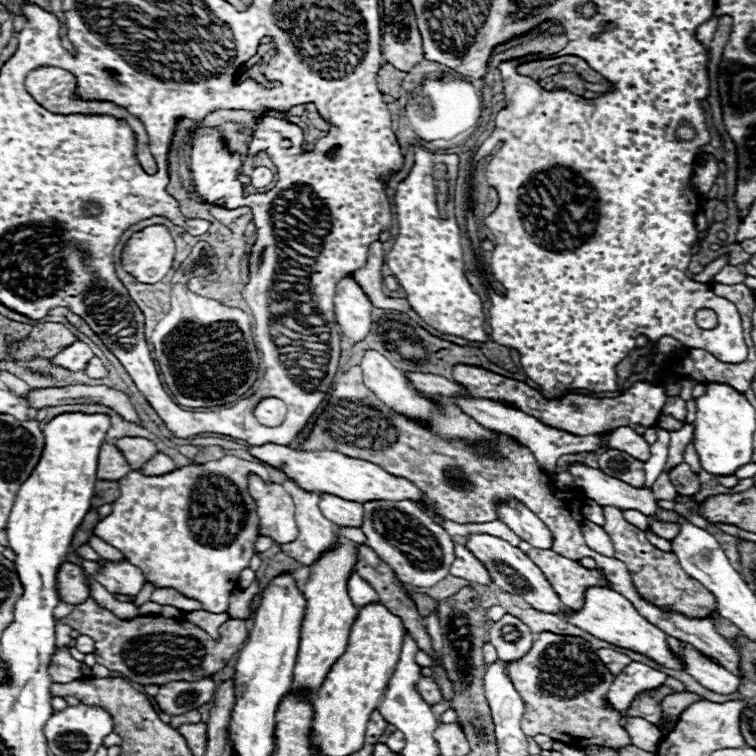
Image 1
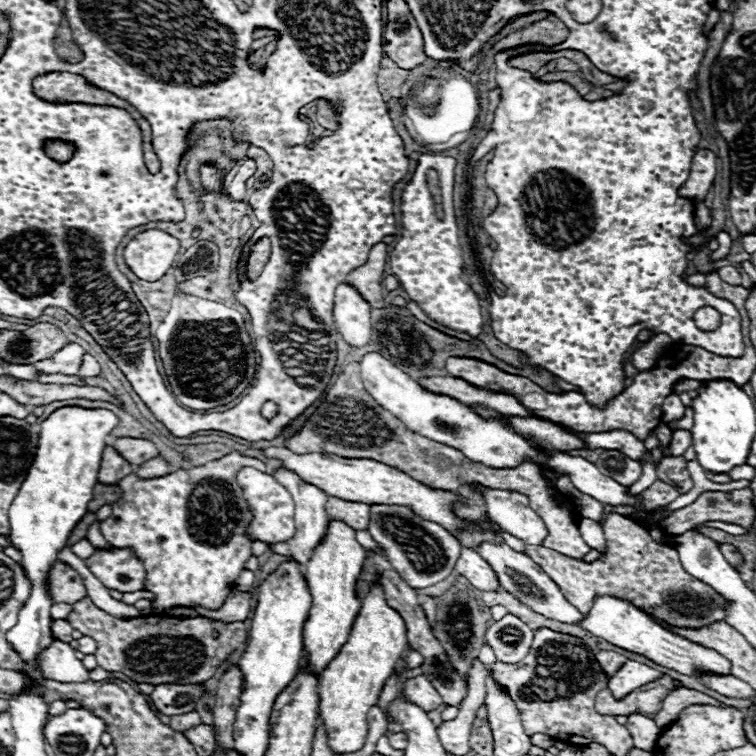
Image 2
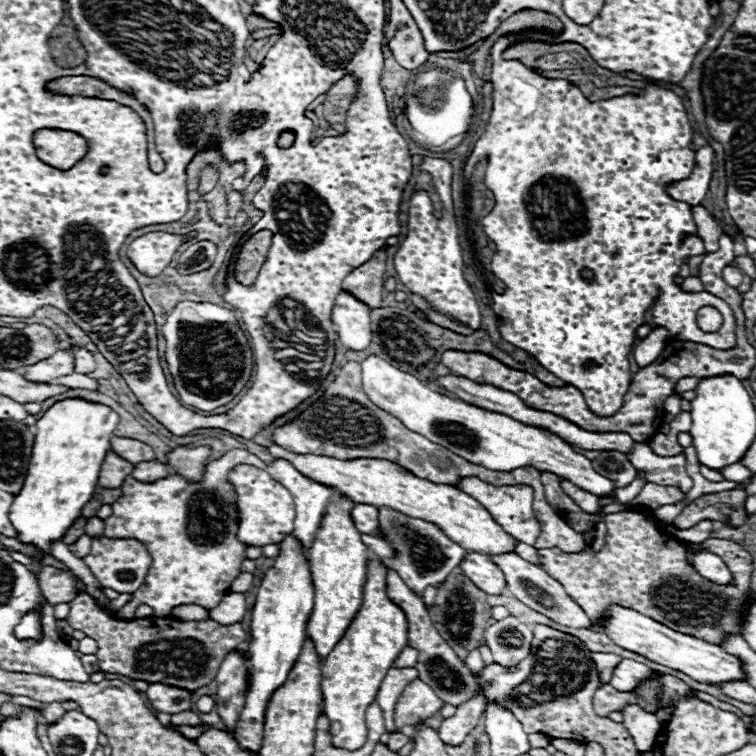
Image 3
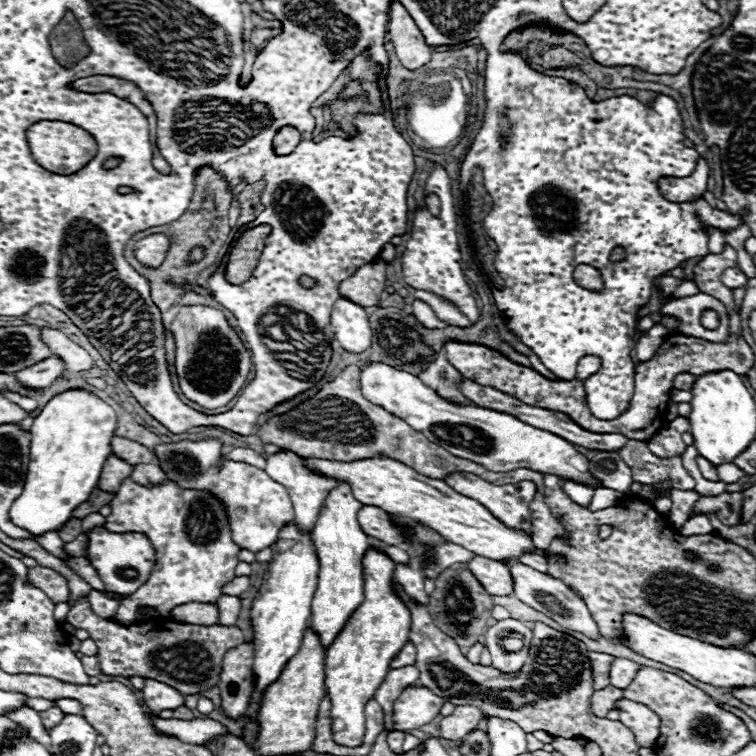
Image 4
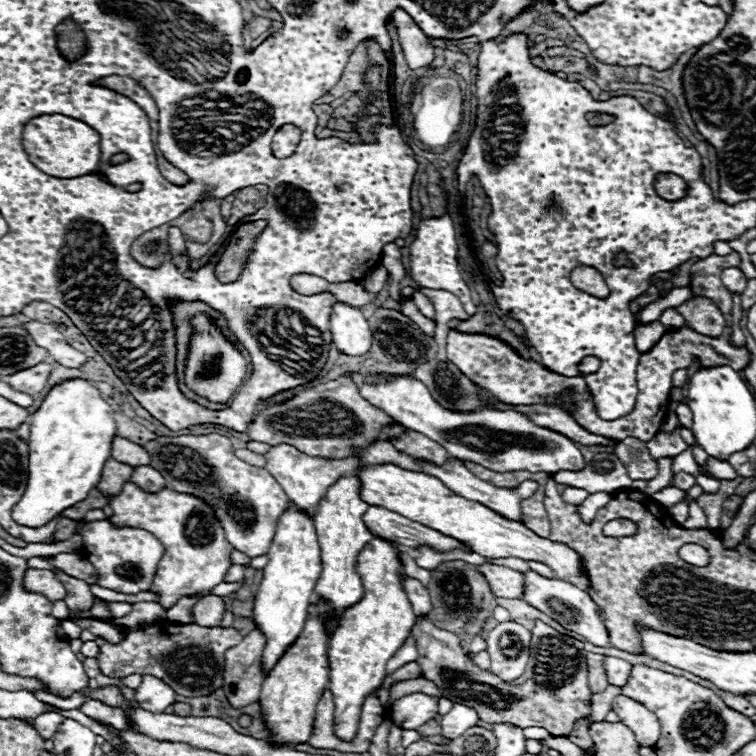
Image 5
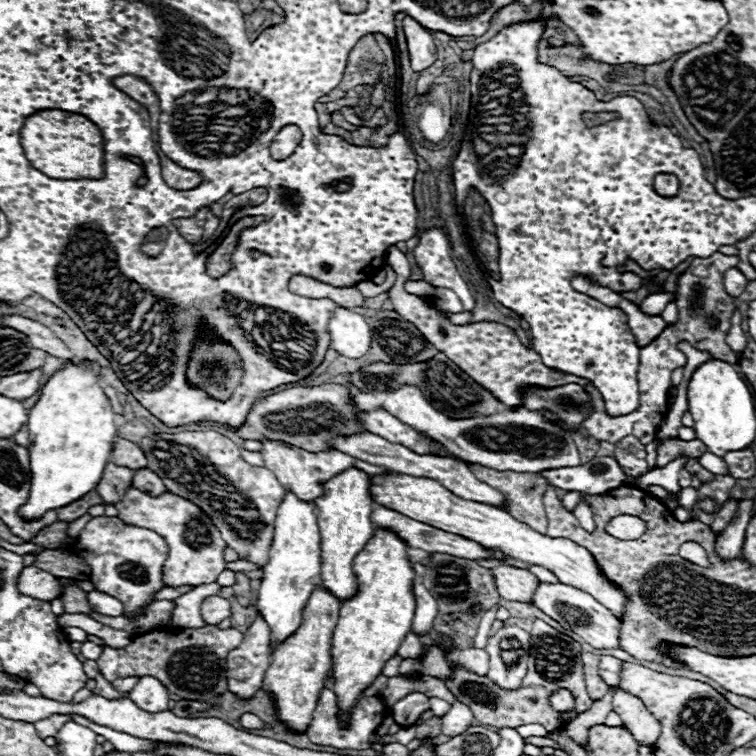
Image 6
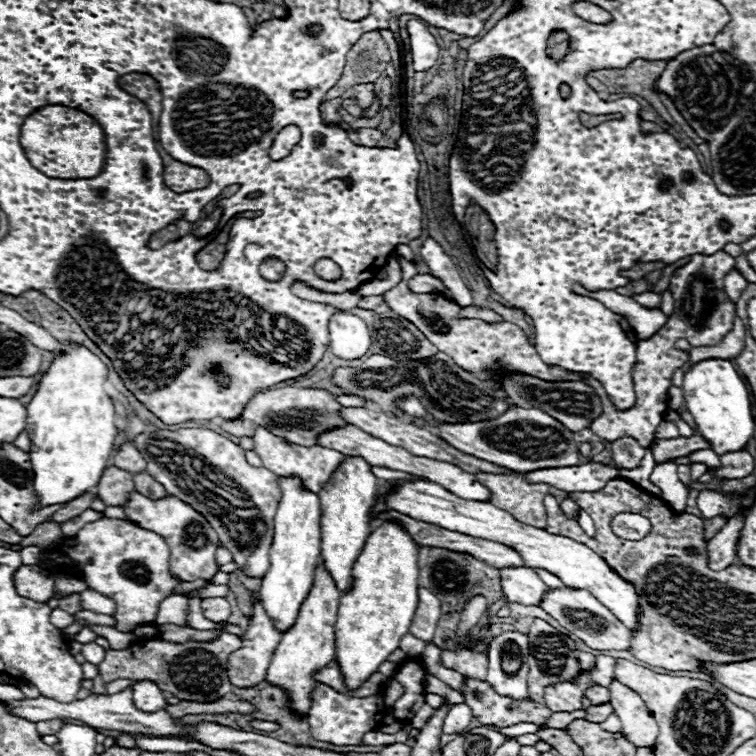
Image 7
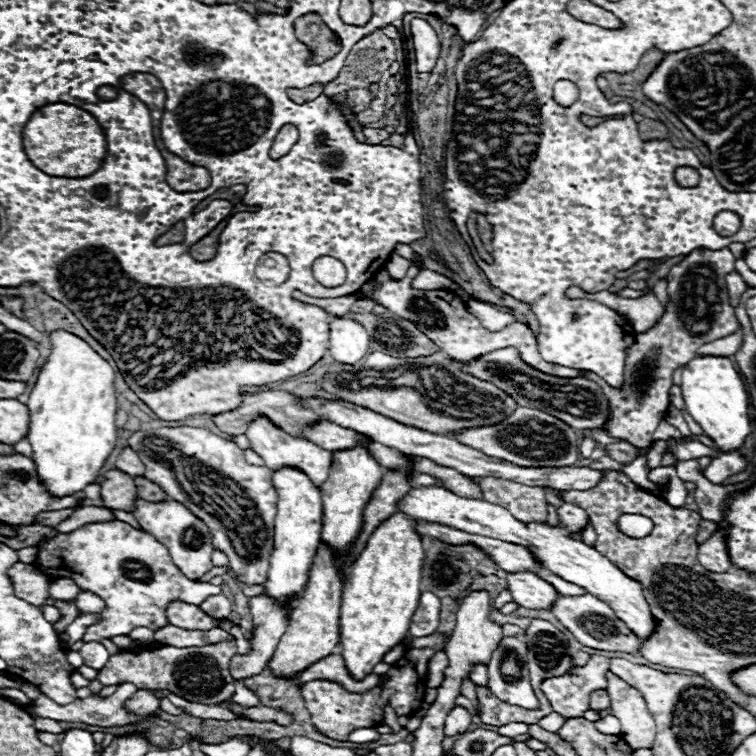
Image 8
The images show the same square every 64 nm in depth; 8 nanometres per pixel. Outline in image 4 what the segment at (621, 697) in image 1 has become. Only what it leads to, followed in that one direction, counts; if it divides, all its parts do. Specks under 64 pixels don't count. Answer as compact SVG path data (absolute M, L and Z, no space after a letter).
M614 658L612 666L610 666L610 684L616 686L616 688L622 688L628 686L636 674L640 666L632 660L626 660L626 658Z

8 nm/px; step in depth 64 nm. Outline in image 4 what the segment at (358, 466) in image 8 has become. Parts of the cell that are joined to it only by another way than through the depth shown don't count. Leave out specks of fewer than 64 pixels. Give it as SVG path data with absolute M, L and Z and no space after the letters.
M340 482L332 494L324 500L324 506L320 510L320 518L316 520L312 540L316 546L316 554L320 560L320 572L318 572L318 584L312 598L312 616L310 626L320 636L320 642L324 648L332 644L332 640L338 636L338 632L344 628L346 620L350 618L352 610L362 604L364 600L364 580L362 580L362 556L370 546L370 536L364 534L364 530L358 524L358 510L360 504L348 482Z

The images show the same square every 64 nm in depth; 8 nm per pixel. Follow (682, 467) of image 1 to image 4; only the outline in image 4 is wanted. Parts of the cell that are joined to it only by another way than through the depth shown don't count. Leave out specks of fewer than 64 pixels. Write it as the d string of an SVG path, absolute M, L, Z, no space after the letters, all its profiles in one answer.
M632 438L618 450L618 454L620 454L620 458L624 458L624 462L628 462L634 482L654 484L672 480L676 490L692 490L694 488L694 480L682 468L680 456L659 458L648 450L646 442L632 440Z

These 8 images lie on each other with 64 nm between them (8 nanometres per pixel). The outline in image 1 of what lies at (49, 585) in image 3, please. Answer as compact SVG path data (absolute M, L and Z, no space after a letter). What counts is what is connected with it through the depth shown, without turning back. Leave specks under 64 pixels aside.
M64 562L64 566L60 566L58 594L60 600L68 604L82 604L84 600L88 600L88 588L84 584L84 574L80 566L72 562Z

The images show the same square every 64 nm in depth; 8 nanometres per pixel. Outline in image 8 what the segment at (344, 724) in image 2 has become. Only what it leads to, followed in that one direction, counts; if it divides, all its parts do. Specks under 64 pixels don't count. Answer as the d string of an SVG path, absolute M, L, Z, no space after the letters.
M396 512L372 532L366 548L350 566L342 590L340 642L346 668L356 680L370 674L372 668L382 662L384 654L406 636L420 600L424 558L426 552L422 538L416 534L416 520L404 512Z

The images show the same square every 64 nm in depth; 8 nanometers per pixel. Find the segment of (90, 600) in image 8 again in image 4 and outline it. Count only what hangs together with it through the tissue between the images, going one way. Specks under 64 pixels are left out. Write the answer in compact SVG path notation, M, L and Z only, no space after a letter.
M126 478L120 490L116 492L116 496L112 498L110 508L112 508L112 514L106 516L106 528L110 532L144 532L150 538L152 546L156 548L156 564L152 568L148 584L144 584L138 592L134 592L132 596L120 602L114 620L122 624L132 622L138 604L152 606L162 616L170 616L172 608L186 602L218 602L218 598L222 596L220 588L226 582L234 580L234 568L238 564L236 554L240 552L240 548L230 538L230 526L224 516L222 504L216 498L212 498L208 492L182 490L170 480L162 482L160 486L146 488L132 482L132 478Z

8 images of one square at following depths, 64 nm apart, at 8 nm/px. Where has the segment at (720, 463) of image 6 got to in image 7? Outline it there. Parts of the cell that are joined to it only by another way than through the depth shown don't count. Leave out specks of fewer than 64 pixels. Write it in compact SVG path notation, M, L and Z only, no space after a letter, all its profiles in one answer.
M706 448L706 450L694 450L688 454L688 458L694 463L703 463L707 468L718 468L720 466L720 456L712 450L712 448Z

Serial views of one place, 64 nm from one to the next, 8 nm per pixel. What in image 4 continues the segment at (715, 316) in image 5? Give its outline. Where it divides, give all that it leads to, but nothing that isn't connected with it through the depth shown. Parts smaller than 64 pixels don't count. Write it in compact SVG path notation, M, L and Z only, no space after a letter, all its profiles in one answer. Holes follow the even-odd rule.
M702 292L682 298L682 300L668 300L660 314L670 314L680 320L678 332L694 338L702 338L708 342L726 342L728 338L728 328L730 328L730 318L722 302L716 298ZM704 310L714 310L720 318L720 326L716 330L708 330L702 326L702 312Z

